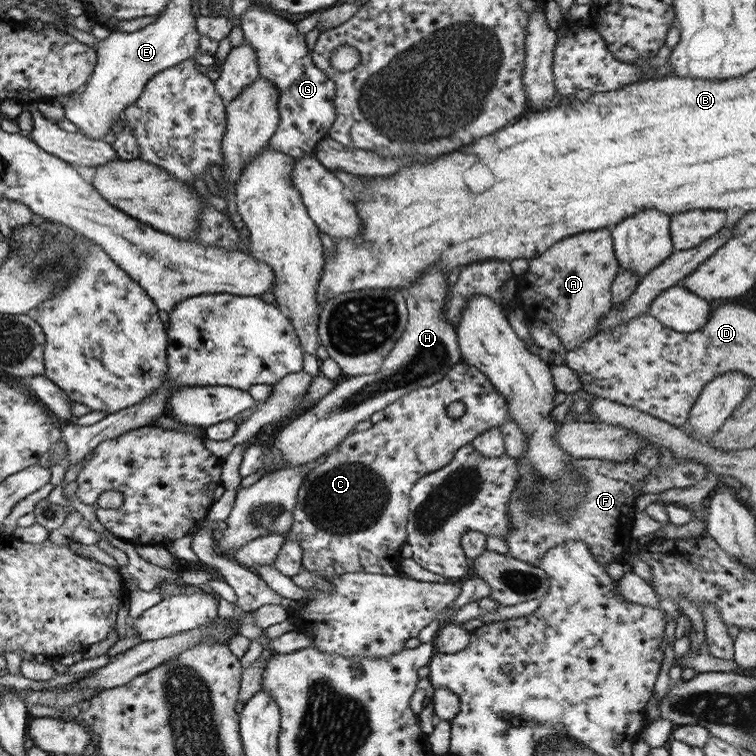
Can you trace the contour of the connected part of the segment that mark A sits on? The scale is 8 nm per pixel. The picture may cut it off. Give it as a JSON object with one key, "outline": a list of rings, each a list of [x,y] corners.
{"outline":[[[610,229],[589,230],[563,238],[543,254],[527,260],[527,265],[523,273],[525,286],[518,292],[526,321],[545,324],[559,338],[565,350],[579,348],[585,340],[597,333],[599,324],[610,310],[611,283],[620,270],[613,253]]]}

